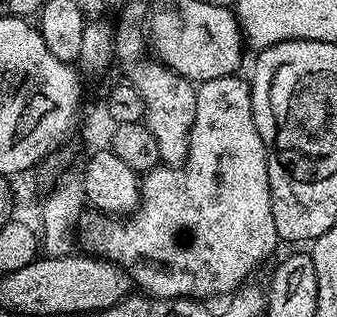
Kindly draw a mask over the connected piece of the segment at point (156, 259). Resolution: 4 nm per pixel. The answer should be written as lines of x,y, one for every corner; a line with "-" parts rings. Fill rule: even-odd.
240,76
231,78
219,78
218,80
206,80
195,87
196,115
190,128
188,137
188,159
182,166
159,165
155,170
143,175
140,184
140,204
127,216
113,216
99,212
81,213
78,219
78,242
83,249
93,256
108,259
115,266
121,266
128,273
129,279
136,282
143,293
154,298
199,298
211,299
211,294
231,295
249,281
248,278
272,253
276,250
278,239
274,228
274,208
270,196
270,176
268,175
268,153
266,144
254,124
254,112
252,111
252,87

